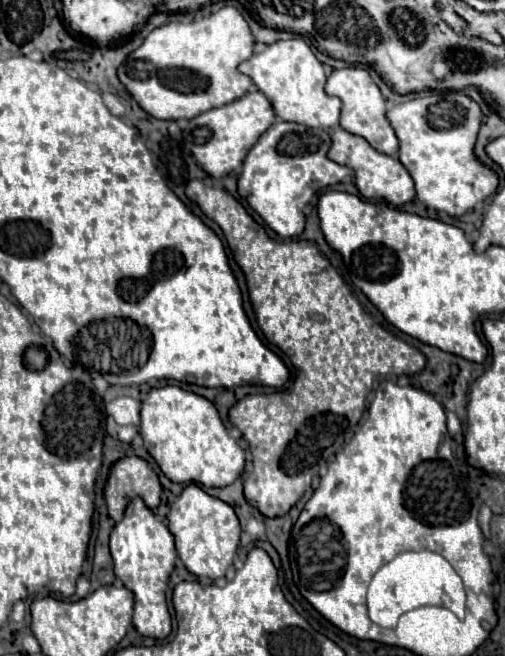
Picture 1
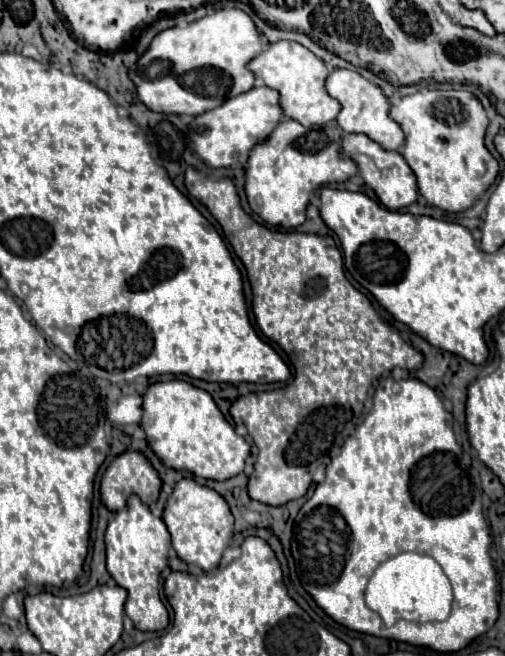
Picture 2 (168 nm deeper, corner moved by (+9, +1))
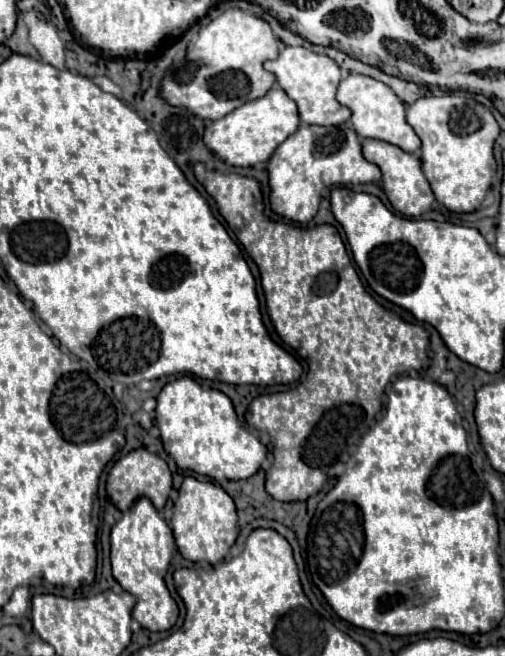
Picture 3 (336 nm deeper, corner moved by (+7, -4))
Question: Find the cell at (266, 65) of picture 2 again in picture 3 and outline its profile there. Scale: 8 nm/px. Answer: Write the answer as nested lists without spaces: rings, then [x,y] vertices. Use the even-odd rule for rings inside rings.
[[[283,47],[279,51],[277,59],[265,63],[265,69],[275,73],[281,89],[297,103],[303,123],[309,123],[309,125],[341,125],[351,117],[351,109],[343,107],[335,99],[335,93],[337,93],[337,87],[341,83],[343,73],[331,57],[313,53],[305,47]]]

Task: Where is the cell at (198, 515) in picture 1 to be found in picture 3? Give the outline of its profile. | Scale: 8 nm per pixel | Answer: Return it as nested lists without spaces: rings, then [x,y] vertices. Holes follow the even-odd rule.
[[[185,477],[179,497],[173,507],[173,535],[179,553],[189,561],[207,561],[211,565],[219,563],[237,539],[237,509],[229,493],[209,481],[199,481],[195,477]]]

